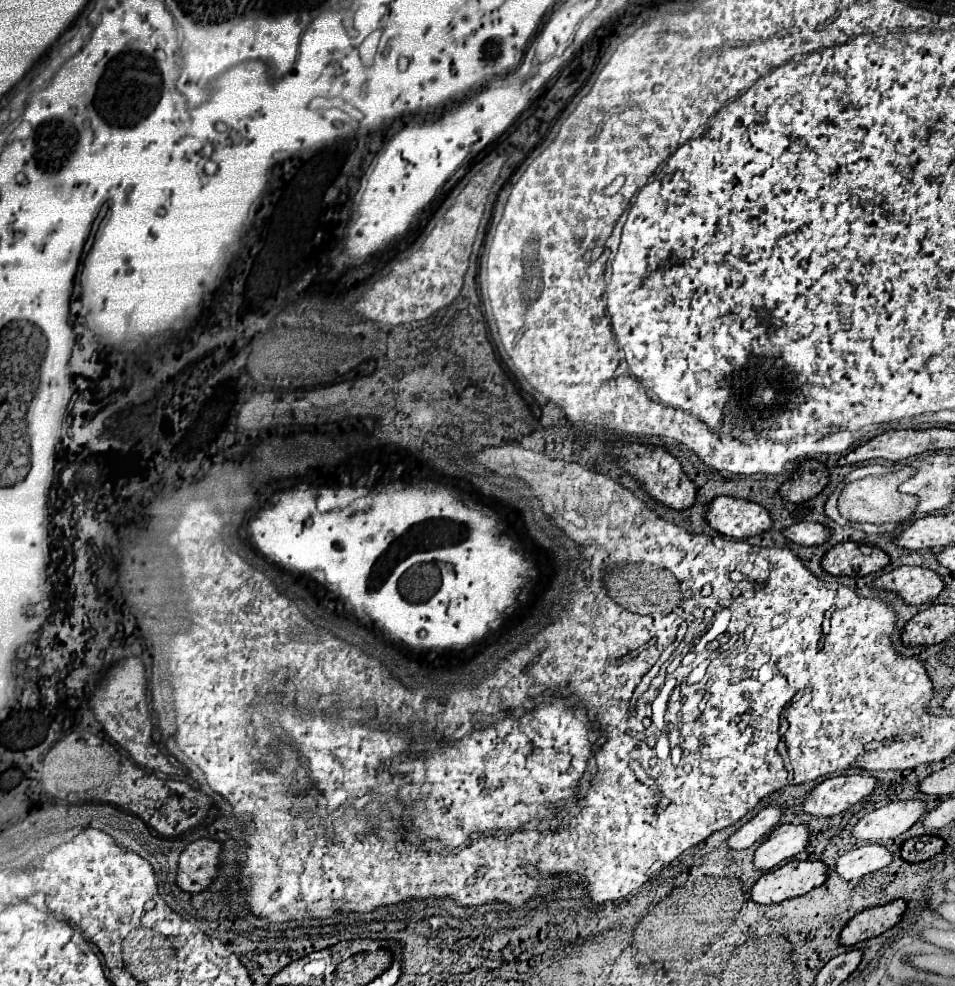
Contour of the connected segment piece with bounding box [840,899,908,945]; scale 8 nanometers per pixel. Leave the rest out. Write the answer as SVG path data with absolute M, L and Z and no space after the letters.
M896 899L896 901L890 901L886 905L872 907L872 909L858 913L842 929L840 943L842 945L856 945L864 939L876 937L876 935L892 929L902 919L902 915L906 913L906 907L908 907L908 903L904 899Z

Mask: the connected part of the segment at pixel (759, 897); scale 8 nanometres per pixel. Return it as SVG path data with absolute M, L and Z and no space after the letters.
M788 861L786 865L764 873L754 883L750 895L760 905L780 903L824 885L826 879L828 867L824 861Z

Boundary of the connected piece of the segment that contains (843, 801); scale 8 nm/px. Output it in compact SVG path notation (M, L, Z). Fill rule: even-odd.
M840 775L822 781L804 801L804 811L816 817L832 817L872 795L880 781L872 775Z

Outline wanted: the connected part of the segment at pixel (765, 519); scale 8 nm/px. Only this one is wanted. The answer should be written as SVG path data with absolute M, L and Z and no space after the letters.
M716 497L708 509L708 523L718 533L748 539L772 529L774 521L768 509L758 503L734 497Z

